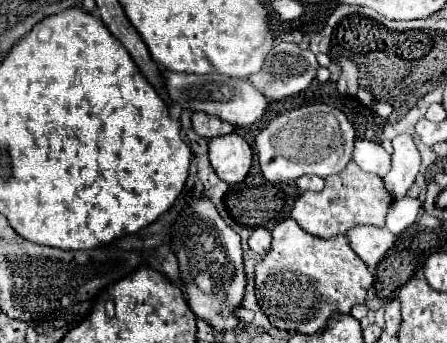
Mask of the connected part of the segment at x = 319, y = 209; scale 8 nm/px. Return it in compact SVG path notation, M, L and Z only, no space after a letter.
M350 161L346 165L346 169L342 169L340 173L326 177L326 185L322 191L318 191L318 193L316 191L304 191L296 199L296 203L290 211L290 217L310 235L330 239L334 235L346 233L354 225L378 225L378 227L382 227L390 203L392 203L392 197L384 189L382 179L378 175L362 171L358 165L354 165L354 161Z

